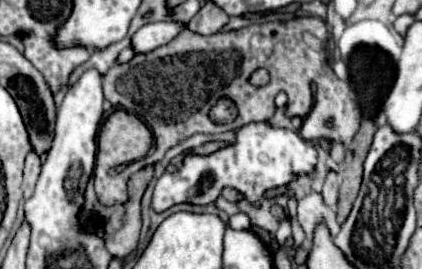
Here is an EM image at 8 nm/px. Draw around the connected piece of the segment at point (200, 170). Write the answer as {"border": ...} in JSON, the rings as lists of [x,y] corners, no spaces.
{"border":[[[248,123],[238,129],[236,143],[218,149],[212,155],[186,155],[178,173],[164,173],[154,187],[152,209],[166,211],[176,203],[208,205],[214,203],[224,187],[234,187],[244,197],[256,199],[266,195],[270,189],[284,187],[294,181],[296,175],[306,175],[314,171],[318,161],[318,151],[314,143],[300,137],[300,133],[290,129],[268,127],[266,123]]]}

